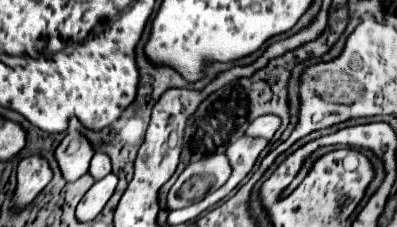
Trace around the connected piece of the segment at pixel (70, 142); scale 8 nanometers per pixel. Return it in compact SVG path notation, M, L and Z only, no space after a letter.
M75 128L73 132L69 130L55 150L55 158L59 162L63 178L67 182L75 182L83 174L87 174L93 154L95 152L91 142L79 132L79 128Z

